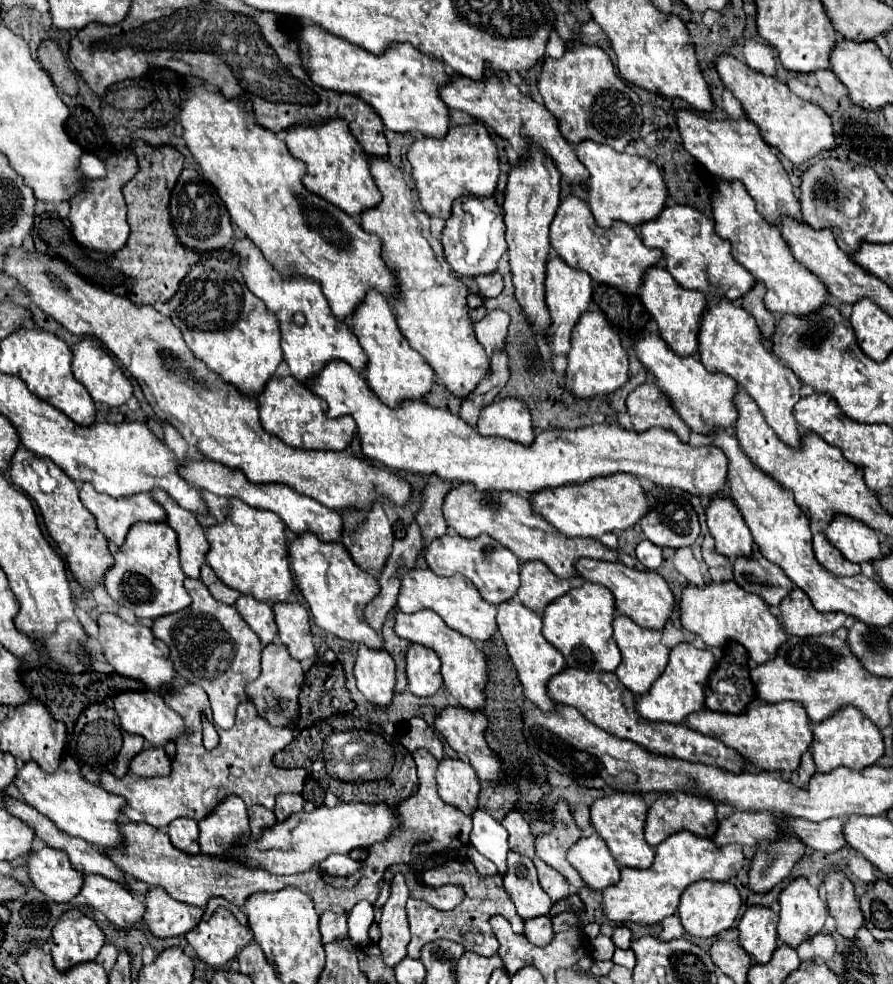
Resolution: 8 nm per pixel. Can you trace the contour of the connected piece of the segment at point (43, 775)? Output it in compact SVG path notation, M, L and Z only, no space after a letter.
M26 762L20 768L14 784L24 796L24 802L28 806L48 816L66 834L78 836L100 848L114 848L120 844L118 816L120 808L124 806L124 800L120 800L116 794L110 794L104 788L84 780L80 774L70 774L70 772L48 774L36 762Z

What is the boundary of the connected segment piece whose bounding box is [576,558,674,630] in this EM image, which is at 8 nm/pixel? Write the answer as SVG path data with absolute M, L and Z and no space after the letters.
M580 558L576 562L576 572L586 582L606 586L612 592L614 600L616 600L616 612L632 618L642 628L662 630L662 626L666 624L666 620L672 614L674 596L672 596L668 584L664 582L664 578L656 572L644 572L644 570L628 568L620 562L604 562L604 560L592 560L592 558Z

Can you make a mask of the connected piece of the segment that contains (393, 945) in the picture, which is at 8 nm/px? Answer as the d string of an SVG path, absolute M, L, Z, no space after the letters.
M396 874L392 880L392 890L390 898L382 908L380 916L380 952L382 960L388 966L396 966L404 956L406 956L406 946L410 942L410 930L408 930L408 920L406 920L406 900L410 898L408 884L404 874Z

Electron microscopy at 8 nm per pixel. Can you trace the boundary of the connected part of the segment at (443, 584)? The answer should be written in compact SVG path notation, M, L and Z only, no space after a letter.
M398 568L396 576L400 580L400 592L396 606L400 612L416 612L422 608L434 610L452 630L468 636L470 640L488 640L496 632L496 606L488 604L480 598L480 592L468 582L468 578L454 574L454 576L438 576L430 568L412 568L404 570Z

